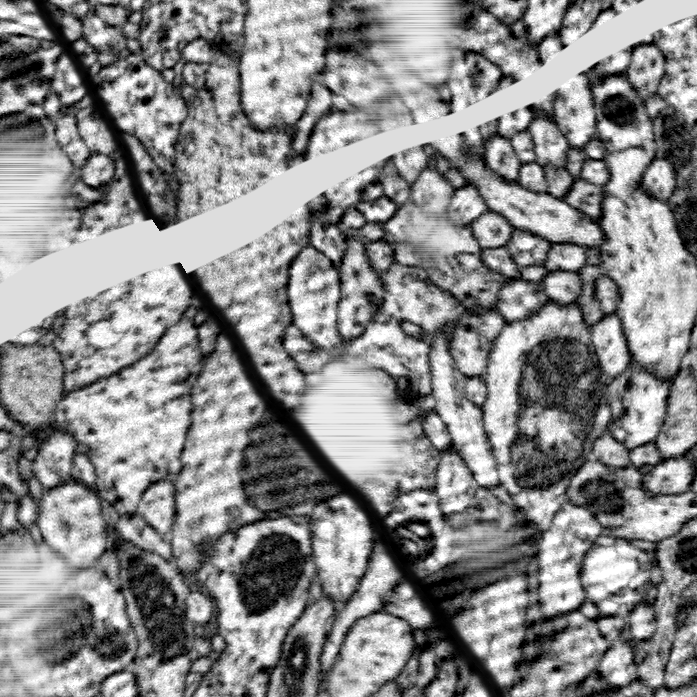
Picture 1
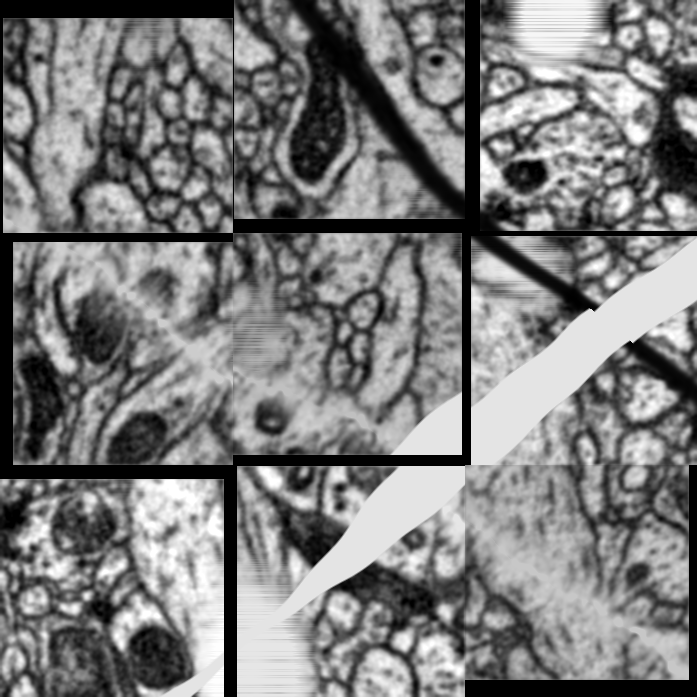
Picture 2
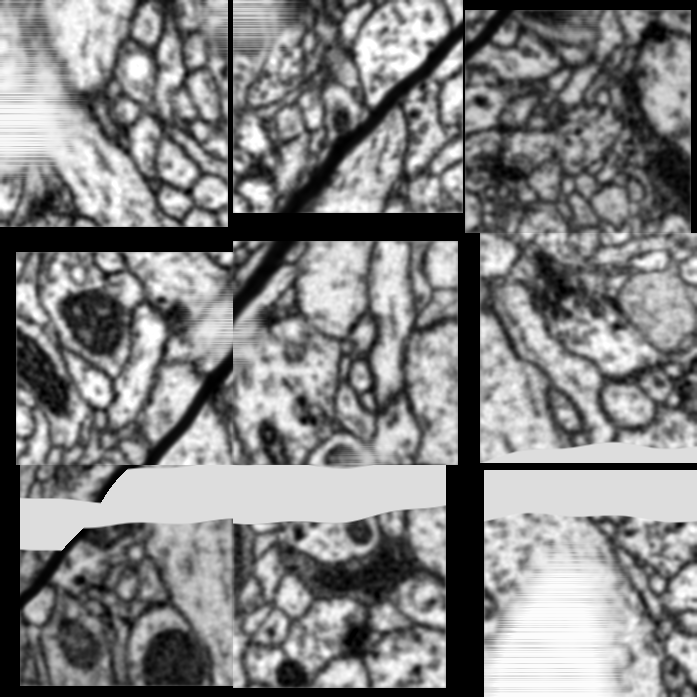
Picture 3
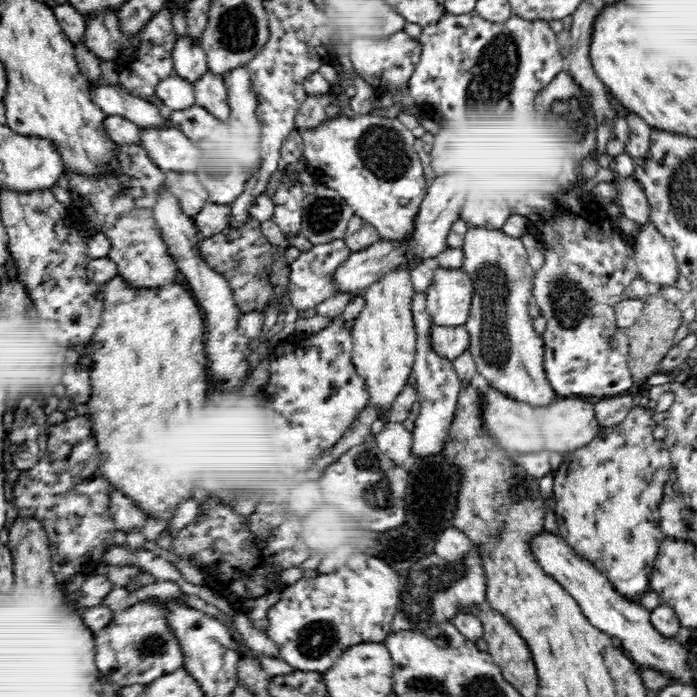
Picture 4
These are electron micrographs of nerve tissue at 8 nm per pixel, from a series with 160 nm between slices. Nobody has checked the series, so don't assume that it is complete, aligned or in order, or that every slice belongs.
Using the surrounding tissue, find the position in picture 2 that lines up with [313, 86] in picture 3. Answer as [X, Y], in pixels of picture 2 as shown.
[299, 40]

